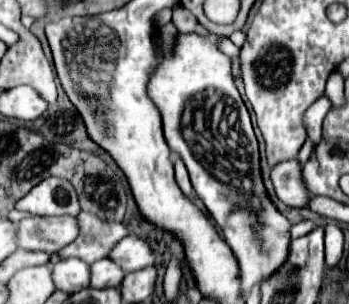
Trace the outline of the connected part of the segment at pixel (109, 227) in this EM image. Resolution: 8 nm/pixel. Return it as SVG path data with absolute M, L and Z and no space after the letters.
M81 211L77 217L81 217L81 235L75 239L65 251L59 251L61 257L77 257L85 263L95 263L99 259L109 257L113 247L127 235L133 235L129 225L123 221L113 219L101 219L93 213Z

